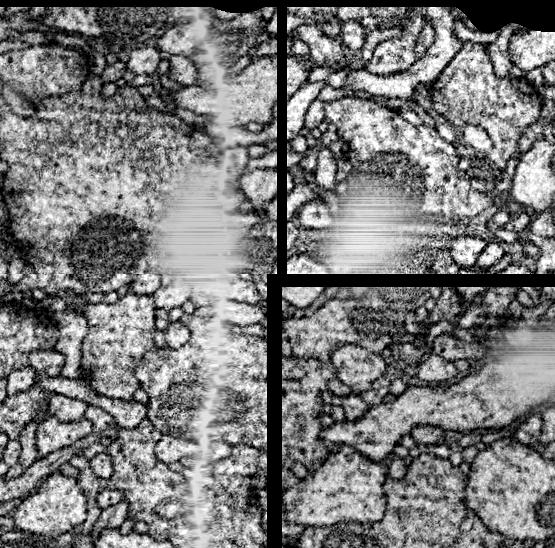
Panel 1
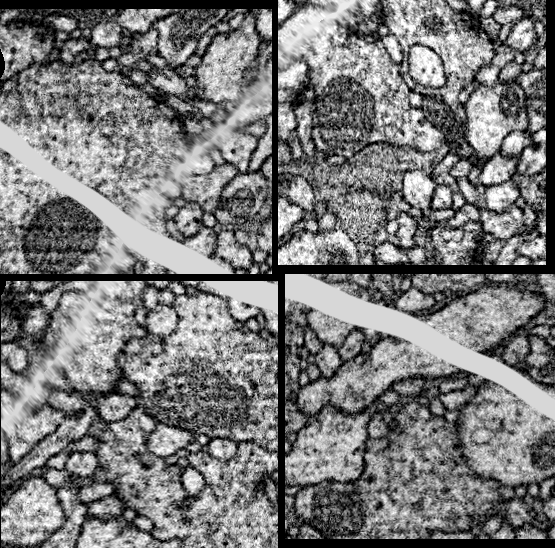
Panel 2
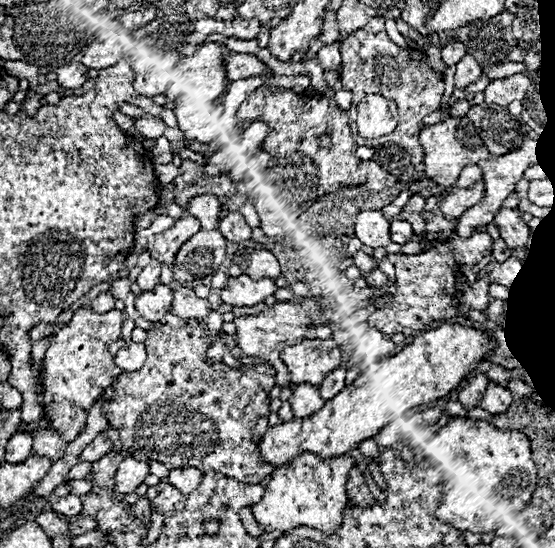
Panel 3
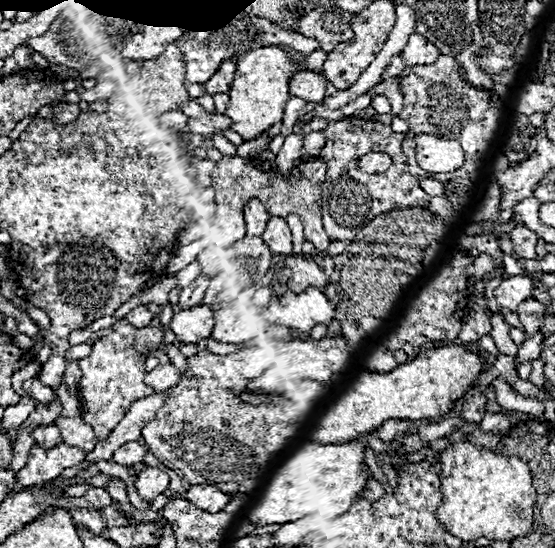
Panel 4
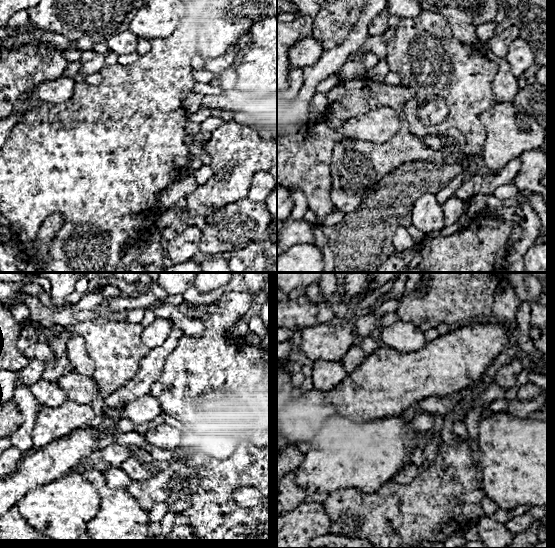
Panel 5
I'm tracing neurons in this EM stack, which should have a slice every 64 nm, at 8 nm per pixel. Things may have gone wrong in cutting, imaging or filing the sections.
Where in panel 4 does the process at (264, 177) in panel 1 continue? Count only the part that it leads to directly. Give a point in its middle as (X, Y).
(256, 218)

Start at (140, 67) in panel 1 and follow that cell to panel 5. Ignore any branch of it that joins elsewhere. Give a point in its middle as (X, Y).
(124, 44)

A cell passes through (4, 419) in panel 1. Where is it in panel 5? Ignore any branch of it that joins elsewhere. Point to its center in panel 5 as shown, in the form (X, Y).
(5, 420)

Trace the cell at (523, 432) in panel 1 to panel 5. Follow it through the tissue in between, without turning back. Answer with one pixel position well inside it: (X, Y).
(507, 377)

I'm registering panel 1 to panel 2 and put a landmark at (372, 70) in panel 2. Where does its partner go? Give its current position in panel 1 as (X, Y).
(418, 148)

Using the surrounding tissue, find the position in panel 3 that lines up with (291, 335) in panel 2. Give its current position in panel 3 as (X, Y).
(263, 376)

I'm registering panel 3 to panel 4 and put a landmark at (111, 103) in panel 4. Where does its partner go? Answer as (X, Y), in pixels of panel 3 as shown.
(65, 100)

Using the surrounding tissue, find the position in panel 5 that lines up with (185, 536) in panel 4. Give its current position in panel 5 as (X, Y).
(202, 487)

